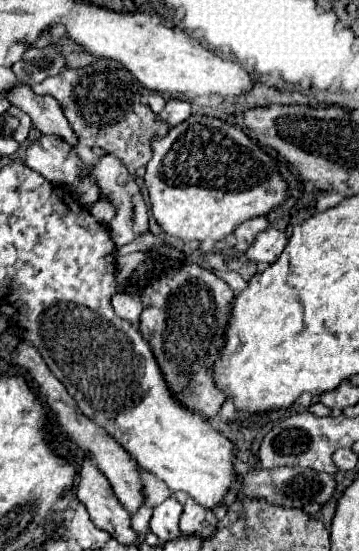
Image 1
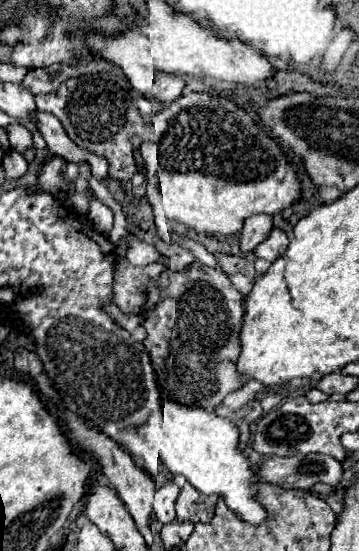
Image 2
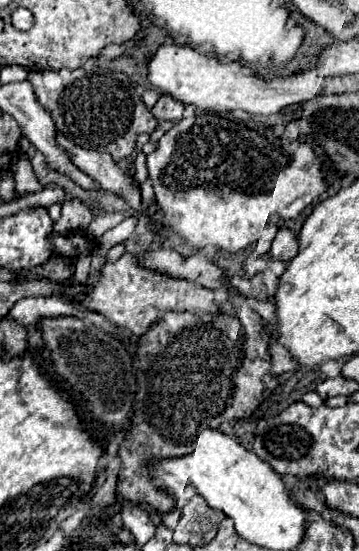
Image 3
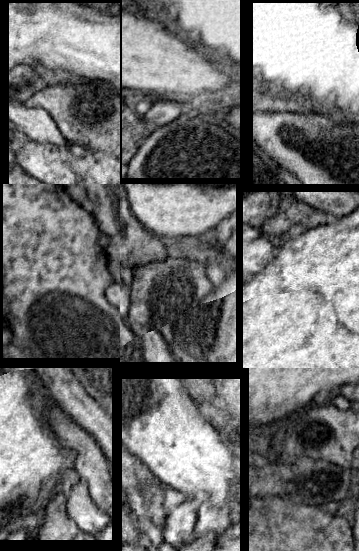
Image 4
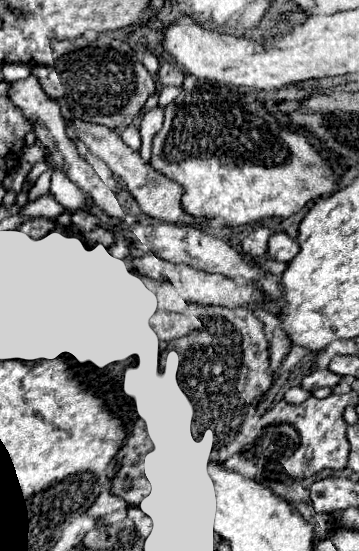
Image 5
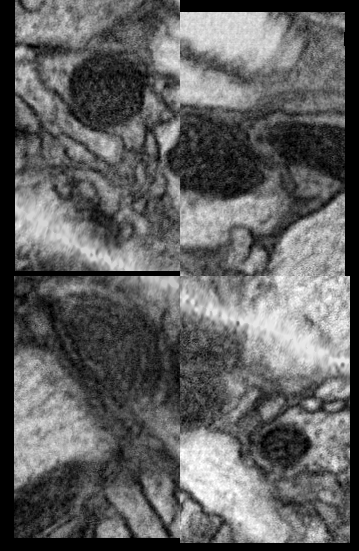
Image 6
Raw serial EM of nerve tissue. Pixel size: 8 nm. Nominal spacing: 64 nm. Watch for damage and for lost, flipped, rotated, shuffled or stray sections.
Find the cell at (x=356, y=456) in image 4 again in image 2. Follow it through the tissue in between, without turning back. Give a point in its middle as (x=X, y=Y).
(x=354, y=442)

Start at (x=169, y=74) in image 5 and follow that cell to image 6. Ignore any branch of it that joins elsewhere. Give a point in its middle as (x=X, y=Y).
(x=178, y=96)

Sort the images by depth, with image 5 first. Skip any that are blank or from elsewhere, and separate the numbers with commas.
5, 3, 6, 2, 1, 4

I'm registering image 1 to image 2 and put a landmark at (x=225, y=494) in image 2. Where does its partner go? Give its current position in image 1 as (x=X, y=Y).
(x=231, y=512)

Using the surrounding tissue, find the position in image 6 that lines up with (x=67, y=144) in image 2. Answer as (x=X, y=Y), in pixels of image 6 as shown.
(x=73, y=124)

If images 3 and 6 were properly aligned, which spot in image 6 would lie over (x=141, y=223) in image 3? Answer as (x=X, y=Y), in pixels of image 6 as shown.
(x=150, y=204)

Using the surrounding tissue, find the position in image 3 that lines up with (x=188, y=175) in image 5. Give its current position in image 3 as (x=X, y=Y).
(x=190, y=201)

